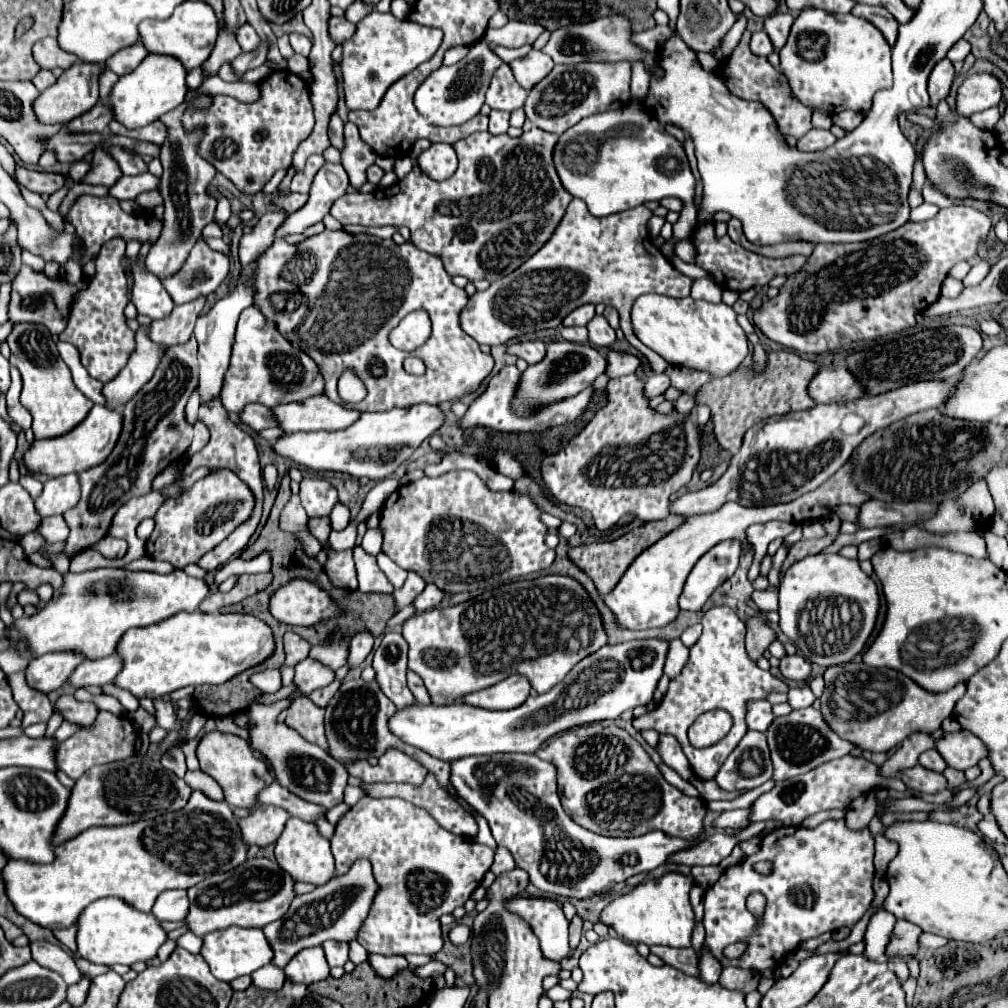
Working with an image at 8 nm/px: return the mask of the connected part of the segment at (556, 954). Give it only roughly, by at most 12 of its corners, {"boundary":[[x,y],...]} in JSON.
{"boundary":[[522,896],[508,908],[530,922],[546,958],[570,954],[558,902]]}

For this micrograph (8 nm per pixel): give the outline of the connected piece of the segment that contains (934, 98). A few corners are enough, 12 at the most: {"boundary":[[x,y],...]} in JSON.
{"boundary":[[940,60],[928,80],[930,106],[948,96],[954,66]]}

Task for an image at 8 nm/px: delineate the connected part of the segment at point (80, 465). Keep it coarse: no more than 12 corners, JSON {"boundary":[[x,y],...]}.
{"boundary":[[94,404],[60,438],[34,440],[28,474],[80,474],[108,458],[122,414]]}

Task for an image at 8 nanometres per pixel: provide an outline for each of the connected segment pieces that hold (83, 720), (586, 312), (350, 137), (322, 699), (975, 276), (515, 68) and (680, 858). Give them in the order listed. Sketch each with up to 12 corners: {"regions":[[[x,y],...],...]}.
{"regions":[[[60,696],[54,704],[66,722],[88,726],[98,708],[78,702],[74,696]],[[584,304],[564,318],[564,326],[586,326],[594,304]],[[344,124],[340,158],[350,186],[366,184],[376,154],[360,140],[358,128]],[[334,680],[326,688],[314,690],[310,700],[326,708],[336,694],[340,682]],[[988,260],[972,266],[962,284],[978,284],[990,272]],[[540,50],[512,60],[514,78],[530,90],[554,62]],[[716,832],[668,860],[688,866],[720,864],[738,844]]]}

